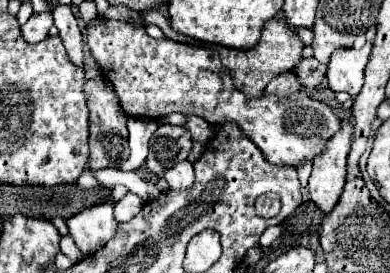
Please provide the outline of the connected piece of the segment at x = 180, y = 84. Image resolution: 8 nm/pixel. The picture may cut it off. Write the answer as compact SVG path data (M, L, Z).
M98 18L88 26L86 38L92 56L102 68L102 76L114 86L120 106L128 116L156 120L172 112L182 112L182 114L202 116L210 124L234 120L240 126L240 130L260 148L260 152L270 164L292 166L292 168L298 168L304 162L312 162L316 154L322 154L322 148L326 148L330 136L334 136L340 130L342 120L334 114L334 110L328 104L306 96L304 92L296 92L292 94L292 98L282 98L282 96L248 98L232 84L230 72L226 72L224 66L220 68L218 52L210 48L196 48L168 38L154 40L146 34L142 26L134 26L130 22L120 22L120 20L104 20L104 18Z

